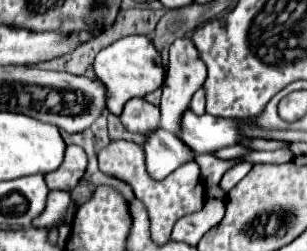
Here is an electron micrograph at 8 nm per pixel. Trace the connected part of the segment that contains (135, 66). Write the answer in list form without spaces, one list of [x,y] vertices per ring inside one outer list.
[[[131,35],[115,41],[113,45],[101,49],[93,63],[97,79],[105,87],[107,97],[107,109],[115,115],[121,113],[121,107],[133,99],[133,97],[145,97],[147,93],[159,89],[165,81],[165,71],[161,67],[161,55],[157,55],[157,49],[153,43],[149,43],[149,37],[143,35]]]

